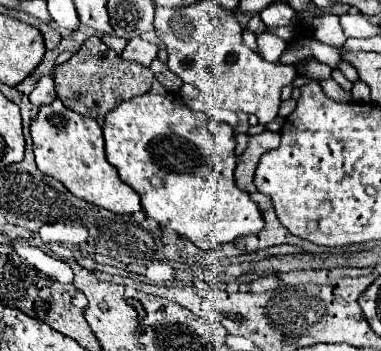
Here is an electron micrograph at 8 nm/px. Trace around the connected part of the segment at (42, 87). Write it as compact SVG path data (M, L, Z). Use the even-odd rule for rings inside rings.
M49 73L49 75L43 75L43 77L37 81L35 89L33 89L31 95L29 95L29 101L31 101L33 105L41 107L41 105L45 105L45 103L51 103L55 97L57 97L57 93L55 93L55 87L53 87L53 75Z

